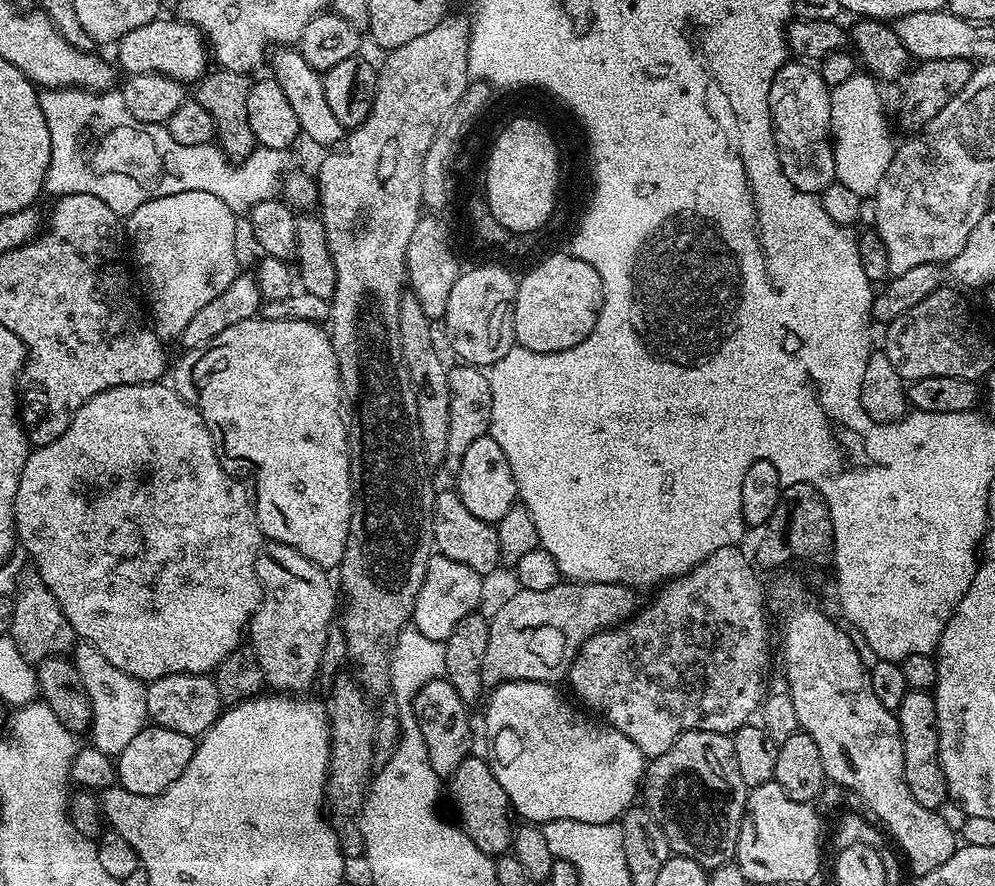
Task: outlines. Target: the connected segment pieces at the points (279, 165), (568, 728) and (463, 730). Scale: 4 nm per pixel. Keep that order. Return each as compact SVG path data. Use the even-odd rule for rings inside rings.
M77 87L49 88L40 92L40 105L42 114L46 114L46 126L50 126L50 166L44 186L49 193L53 192L53 197L69 196L75 192L94 194L102 198L110 210L126 218L138 210L142 202L190 190L202 190L206 194L214 194L214 198L222 198L222 202L226 202L226 206L237 214L247 213L258 202L271 200L281 191L282 177L285 175L285 153L281 149L257 146L247 160L233 162L215 143L182 146L174 142L167 127L159 124L135 122L133 129L127 128L127 124L133 123L133 118L126 110L126 102L122 102L119 90L89 92Z
M507 680L491 689L492 697L484 712L484 732L492 751L490 763L494 778L498 778L502 790L506 790L509 805L521 821L537 826L549 824L552 820L577 820L591 824L619 821L633 807L635 800L632 799L635 796L637 799L641 791L646 757L634 742L630 742L630 738L626 738L626 734L585 714L575 703L567 704L556 688L559 687L543 680Z
M446 678L426 682L426 686L422 686L412 700L412 713L418 722L418 730L422 730L422 742L426 742L430 767L441 778L451 778L454 770L458 770L458 766L462 766L462 762L473 751L468 712L469 705L462 698L458 698L458 690L454 690L454 686L450 686Z

